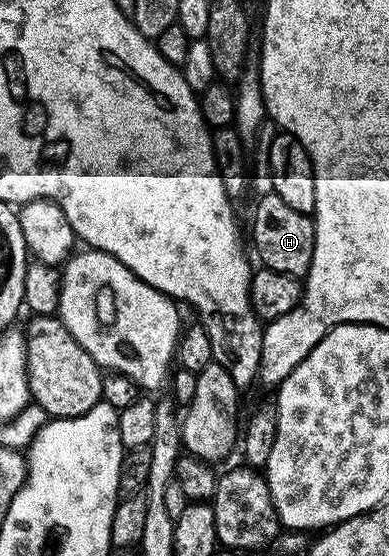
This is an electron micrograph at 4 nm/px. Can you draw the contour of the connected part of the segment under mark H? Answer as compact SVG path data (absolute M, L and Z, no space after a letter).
M275 192L259 197L255 205L255 218L251 221L251 237L255 240L255 253L260 257L262 268L272 269L281 275L289 275L300 279L306 278L313 263L313 247L315 246L315 223L308 214L293 211L285 199Z

